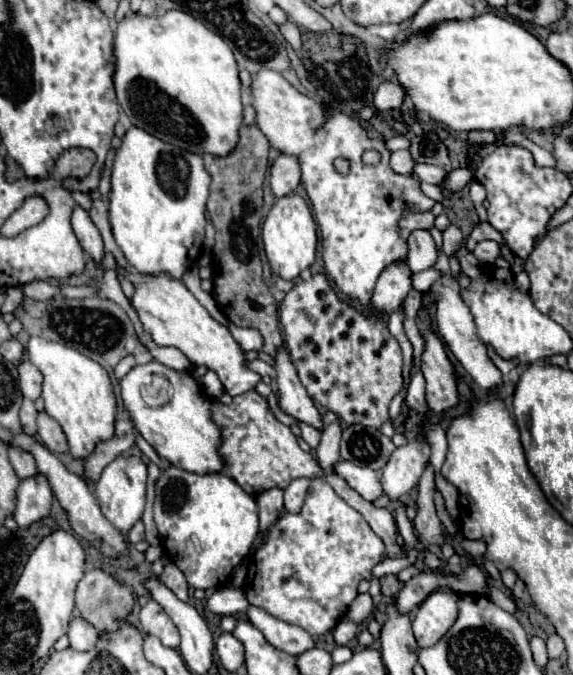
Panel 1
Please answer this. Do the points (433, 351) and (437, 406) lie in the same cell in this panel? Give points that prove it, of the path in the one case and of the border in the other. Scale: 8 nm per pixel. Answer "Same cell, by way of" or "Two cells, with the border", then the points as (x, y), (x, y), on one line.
Same cell, by way of (445, 367), (446, 404)

